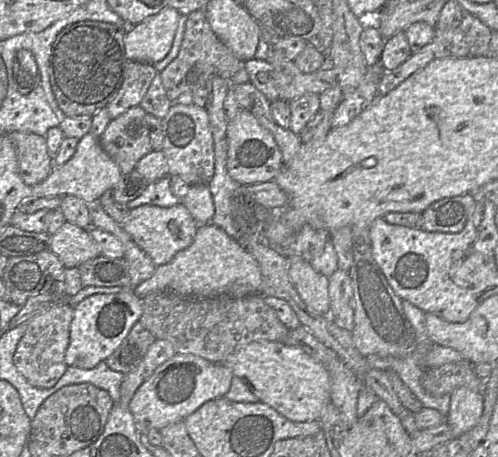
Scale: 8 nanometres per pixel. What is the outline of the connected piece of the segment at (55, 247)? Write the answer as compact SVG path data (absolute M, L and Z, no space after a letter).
M65 222L50 236L52 251L66 268L77 268L80 264L100 255L88 229Z

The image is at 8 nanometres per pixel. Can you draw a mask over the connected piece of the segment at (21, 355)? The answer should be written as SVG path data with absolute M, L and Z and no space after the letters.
M56 304L30 319L13 356L17 370L37 388L51 388L67 369L65 353L70 341L70 324L74 316L69 304Z

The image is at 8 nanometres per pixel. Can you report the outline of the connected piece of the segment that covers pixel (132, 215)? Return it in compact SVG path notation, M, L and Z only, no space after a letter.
M181 203L170 207L142 205L129 210L121 225L132 240L152 259L156 266L167 264L194 240L198 223Z

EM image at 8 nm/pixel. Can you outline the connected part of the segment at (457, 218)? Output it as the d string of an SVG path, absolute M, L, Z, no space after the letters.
M471 194L443 198L441 200L432 203L421 213L423 218L422 228L414 228L414 229L423 229L428 232L458 233L464 229L468 219L475 210L475 206L476 199Z

